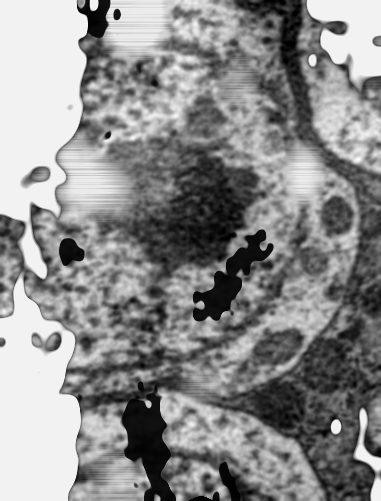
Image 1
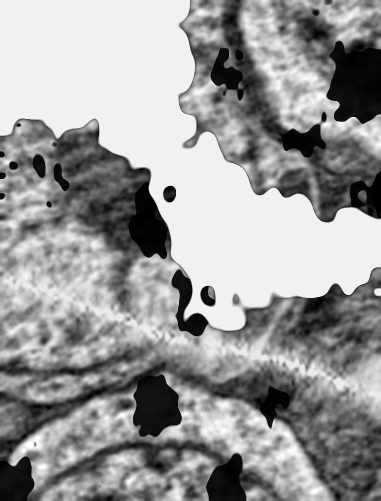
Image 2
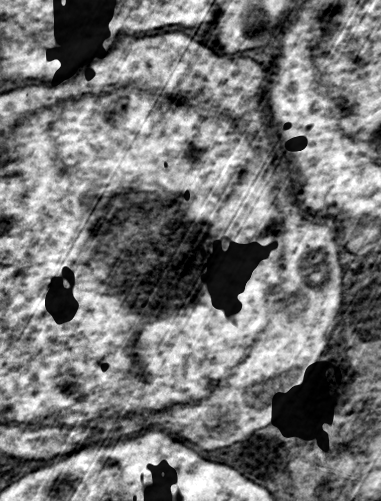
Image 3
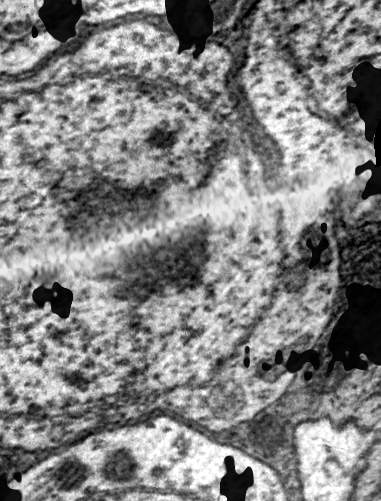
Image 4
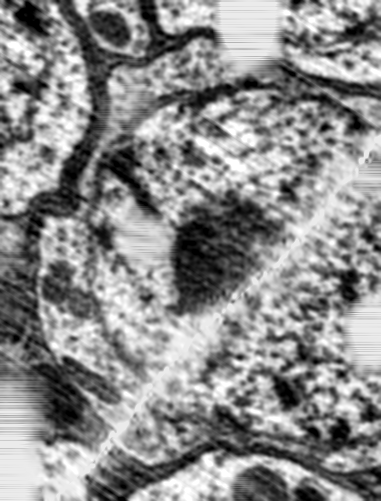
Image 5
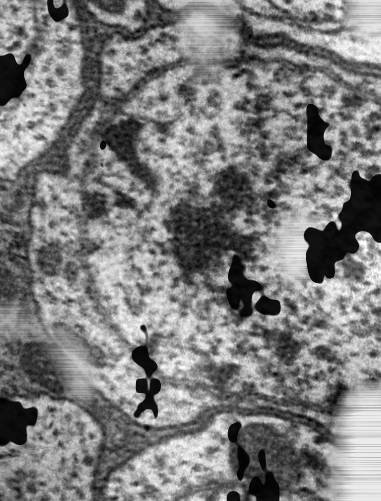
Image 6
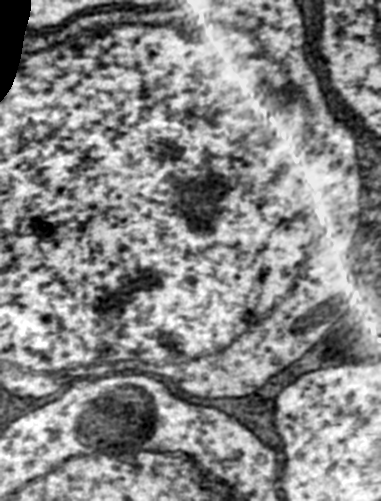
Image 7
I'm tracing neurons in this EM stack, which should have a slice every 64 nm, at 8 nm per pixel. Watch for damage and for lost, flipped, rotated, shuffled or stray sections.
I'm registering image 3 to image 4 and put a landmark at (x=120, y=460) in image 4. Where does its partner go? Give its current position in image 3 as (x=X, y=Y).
(x=112, y=474)

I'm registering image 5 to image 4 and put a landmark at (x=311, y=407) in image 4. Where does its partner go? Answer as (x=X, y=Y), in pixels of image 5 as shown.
(x=75, y=438)

